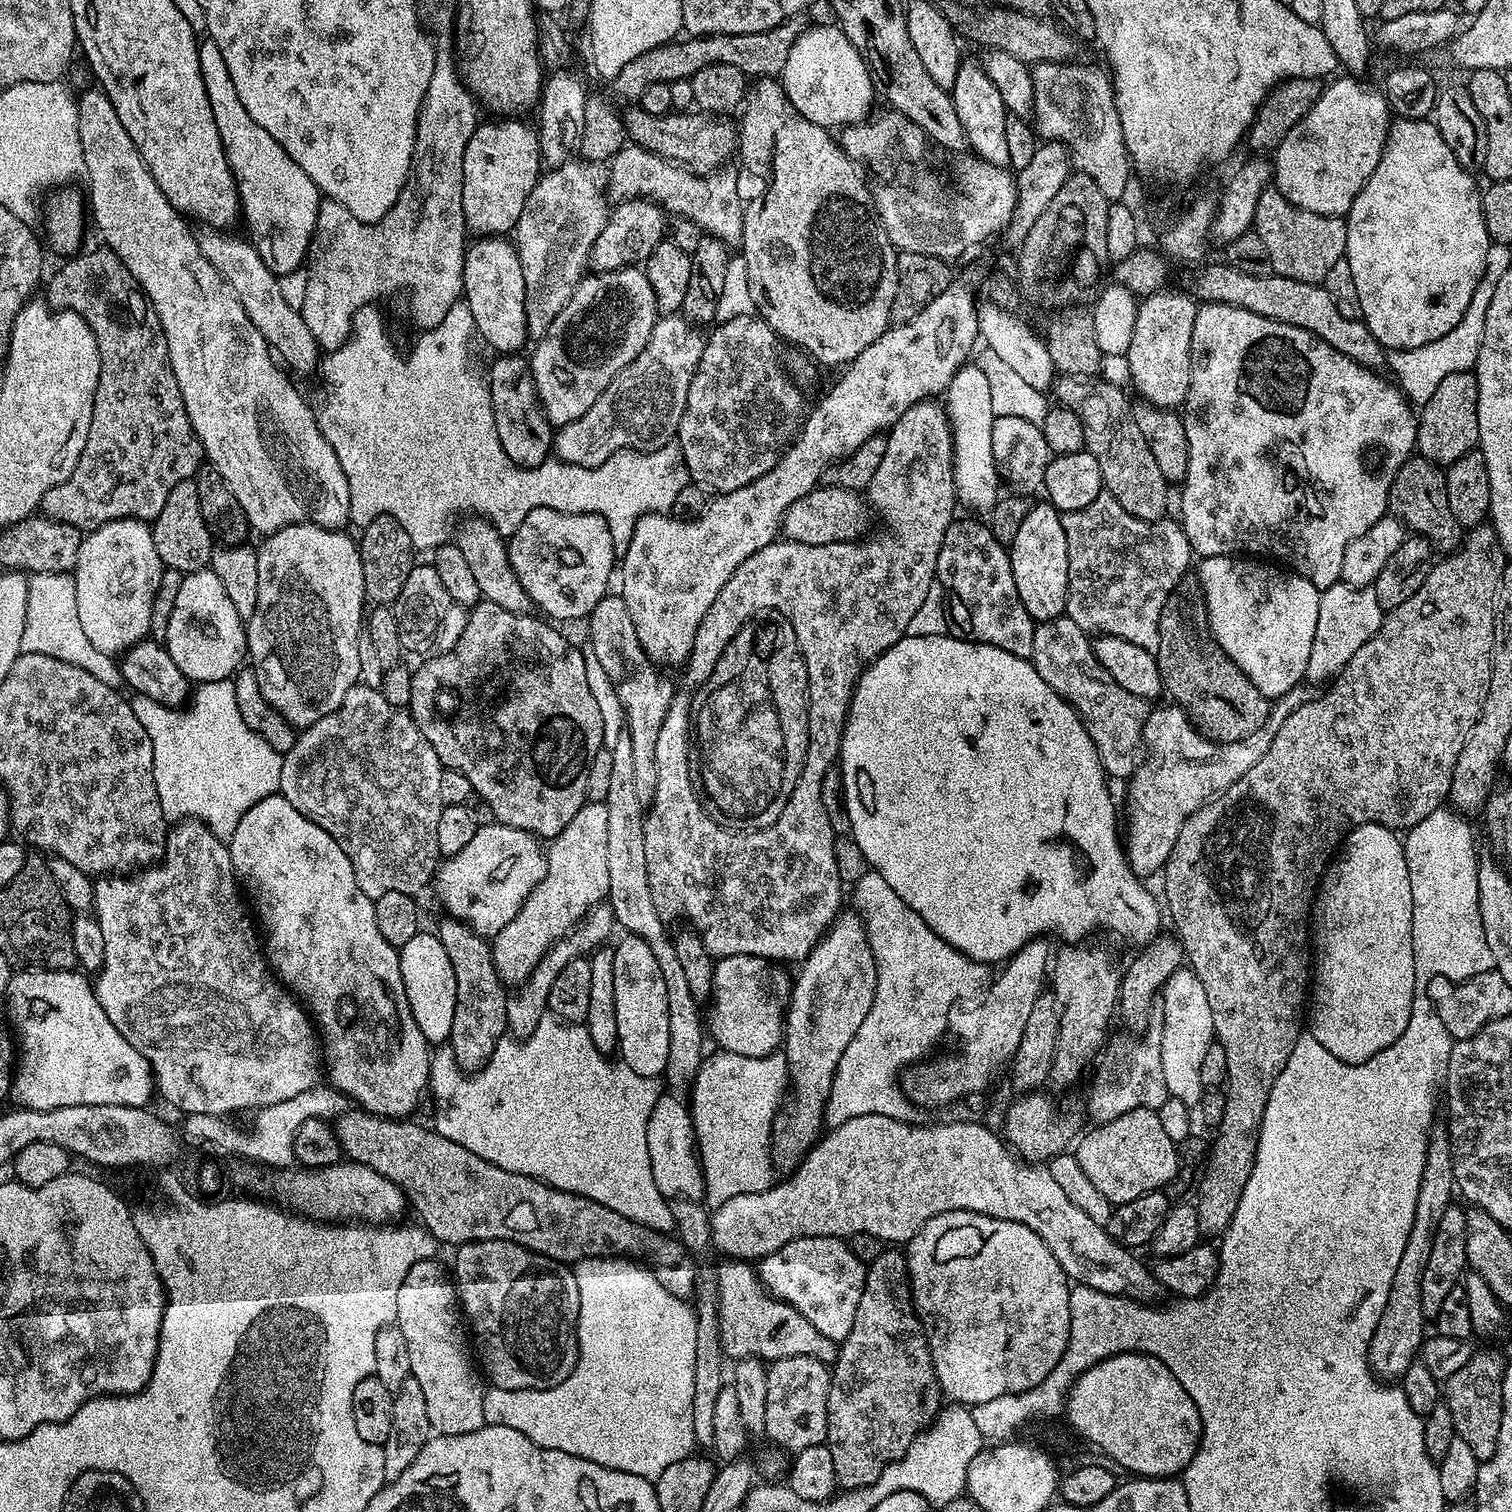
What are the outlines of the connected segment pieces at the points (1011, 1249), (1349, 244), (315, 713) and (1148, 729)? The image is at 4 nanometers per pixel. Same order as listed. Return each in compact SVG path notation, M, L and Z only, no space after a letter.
M966 1210L943 1212L926 1221L916 1236L907 1241L906 1255L908 1257L908 1280L912 1283L912 1303L916 1305L916 1314L920 1317L928 1338L928 1349L932 1355L941 1393L947 1399L948 1396L952 1399L949 1401L960 1406L971 1406L990 1402L990 1398L1025 1392L1038 1386L1038 1382L1042 1382L1042 1378L1046 1378L1046 1374L1054 1370L1070 1338L1070 1281L1068 1275L1062 1270L1062 1266L1058 1266L1058 1258L1050 1254L1050 1246L1046 1246L1046 1242L1042 1242L1042 1238L1038 1238L1038 1234L1030 1230L1030 1226L1022 1226L1018 1222L990 1218L986 1214Z
M1396 118L1391 121L1388 140L1384 143L1384 153L1370 178L1362 186L1362 190L1354 198L1350 210L1346 214L1346 250L1344 255L1350 264L1354 287L1357 290L1358 302L1361 303L1361 317L1364 325L1374 334L1374 338L1385 350L1410 350L1418 346L1426 346L1442 334L1450 334L1458 322L1462 322L1462 314L1466 314L1466 306L1470 306L1470 298L1474 298L1474 290L1478 290L1478 282L1486 270L1486 254L1490 243L1484 225L1484 215L1480 198L1481 189L1476 189L1473 173L1466 172L1454 158L1450 146L1442 142L1442 134L1438 134L1435 123L1428 120L1412 120L1416 118Z
M291 524L263 537L264 545L258 548L258 604L254 606L254 614L246 621L246 652L250 657L251 667L256 669L258 686L262 690L262 698L282 714L297 729L303 730L318 722L318 718L326 718L338 706L342 706L342 698L346 698L346 690L358 683L359 658L358 642L362 629L366 624L366 597L364 594L364 575L362 574L362 558L357 541L347 536L347 531L334 528L323 528L317 524Z
M1300 686L1291 688L1285 696L1279 697L1271 705L1264 727L1250 734L1250 738L1229 744L1218 744L1208 739L1179 706L1153 707L1149 711L1142 737L1142 748L1148 751L1148 761L1137 763L1126 784L1126 855L1134 875L1149 878L1163 869L1170 858L1170 850L1174 850L1174 842L1178 842L1178 830L1182 830L1186 818L1238 782L1238 778L1242 778L1242 774L1246 774L1246 770L1266 754L1278 726L1282 726L1284 719L1298 710L1298 706L1305 704L1306 694L1302 689Z

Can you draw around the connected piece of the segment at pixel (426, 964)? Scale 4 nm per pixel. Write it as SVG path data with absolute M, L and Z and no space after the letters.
M427 930L417 932L400 953L400 977L404 983L404 993L418 1030L428 1040L429 1045L440 1046L447 1041L454 1026L454 1002L456 1001L456 979L454 966L450 966L450 954L442 947L439 935L432 936Z

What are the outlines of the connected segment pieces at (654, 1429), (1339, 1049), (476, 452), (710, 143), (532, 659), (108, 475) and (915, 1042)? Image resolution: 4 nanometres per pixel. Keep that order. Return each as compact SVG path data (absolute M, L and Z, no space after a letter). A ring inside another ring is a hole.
M589 1258L579 1261L575 1265L574 1271L580 1299L578 1322L576 1323L576 1341L580 1347L580 1353L570 1378L566 1378L566 1382L562 1382L558 1386L542 1390L502 1390L489 1387L485 1391L482 1402L484 1422L494 1426L510 1426L510 1430L518 1430L518 1434L526 1434L526 1438L530 1438L530 1442L539 1444L541 1448L562 1450L562 1454L574 1454L578 1458L586 1458L612 1472L620 1470L626 1474L638 1474L638 1478L646 1478L655 1482L660 1477L660 1472L666 1470L666 1466L674 1466L676 1459L684 1460L693 1455L694 1449L697 1447L691 1405L694 1402L695 1346L697 1345L696 1313L693 1305L691 1303L688 1305L688 1302L679 1296L672 1296L670 1290L666 1290L666 1286L662 1286L662 1282L658 1282L656 1273L652 1271L651 1267L640 1262L633 1262L628 1258Z
M1357 824L1344 837L1342 851L1325 867L1320 877L1310 924L1314 929L1310 1035L1322 1042L1334 1058L1347 1064L1361 1064L1386 1050L1386 1046L1398 1042L1402 1030L1406 1030L1406 1022L1410 1022L1412 1003L1418 994L1418 973L1412 949L1410 870L1406 866L1401 837L1387 824Z
M457 302L446 314L446 318L442 318L438 327L421 331L416 345L412 348L412 353L405 360L396 353L396 348L392 345L391 338L388 337L388 328L384 325L384 316L378 309L379 307L369 306L357 310L356 317L352 320L352 333L349 334L348 341L340 348L331 349L323 357L318 368L319 375L324 375L324 384L328 387L328 393L321 398L320 408L318 404L315 409L316 421L322 434L330 442L330 446L334 446L334 454L338 454L338 462L342 462L342 474L346 474L346 482L350 488L348 518L353 525L356 523L357 526L363 526L374 522L374 518L379 516L393 516L402 526L402 530L406 530L406 534L410 534L413 549L435 550L453 539L454 525L457 523L456 515L459 512L468 512L464 514L475 514L477 517L486 518L488 523L493 524L505 538L512 536L514 530L518 530L518 526L522 526L522 518L526 518L526 514L530 514L530 510L549 508L559 512L594 512L606 522L614 547L617 550L623 550L630 542L636 521L641 520L650 512L667 513L672 507L674 498L678 498L678 490L682 490L690 482L688 468L684 465L684 456L675 443L667 444L665 448L653 448L651 452L621 450L596 468L565 464L559 458L550 458L539 468L518 467L514 462L510 462L510 458L506 458L506 450L502 450L502 442L498 442L498 430L494 430L494 410L490 402L488 385L485 377L481 373L479 376L475 366L472 365L472 336L474 340L476 323L470 314L468 305Z
M638 104L627 105L626 110L621 111L623 118L623 128L625 137L633 144L640 148L646 148L651 152L658 153L666 160L671 160L673 163L678 163L689 171L697 175L711 175L717 171L732 154L738 146L738 132L735 125L726 123L725 119L713 117L701 112L671 112L665 116L648 115L642 110Z
M481 599L469 611L466 628L462 631L458 642L454 643L454 648L450 649L449 652L433 654L434 656L430 657L420 669L417 667L413 671L408 708L412 721L418 726L418 730L426 738L426 742L430 742L430 746L434 746L434 754L438 754L441 765L444 768L458 770L462 774L466 774L466 778L470 778L473 793L481 796L488 803L490 810L494 810L499 823L518 830L526 830L530 835L548 842L553 836L562 834L562 830L566 830L570 818L574 818L574 814L578 814L580 807L586 803L586 774L590 762L604 748L604 731L602 730L602 714L598 710L598 701L595 700L594 693L590 691L590 686L586 682L585 653L579 652L558 629L551 628L551 626L556 626L549 623L547 619L539 619L535 620L532 614L511 612L494 602ZM445 690L452 694L457 692L465 700L464 709L453 720L443 720L442 717L436 716L438 697Z
M107 246L99 247L93 252L84 250L65 259L64 265L49 278L48 296L46 295L47 303L51 307L57 310L76 312L88 323L90 330L94 330L94 338L98 342L98 354L100 355L100 373L98 374L98 386L94 394L94 406L90 418L90 434L86 434L86 446L78 458L78 466L74 466L74 474L70 474L70 478L66 478L66 482L46 490L40 503L43 515L48 516L51 520L57 520L81 530L100 528L103 524L109 524L115 520L142 520L145 522L155 520L158 514L162 514L162 506L166 506L166 498L170 498L170 490L174 490L174 486L178 486L178 482L193 479L205 459L204 448L200 445L196 431L193 430L190 418L186 414L186 406L182 402L182 390L178 390L178 382L174 378L174 370L170 366L166 334L158 322L156 311L148 303L148 297L144 295L140 283L130 274L130 270L126 270L122 258L118 258L118 254L114 254Z
M869 870L858 878L856 884L850 888L850 904L860 913L864 929L870 942L870 950L874 952L876 963L875 1002L870 1005L870 1014L858 1034L854 1034L850 1046L842 1054L842 1062L838 1062L838 1070L834 1074L834 1082L830 1086L828 1101L824 1107L823 1123L829 1129L842 1126L842 1122L850 1122L850 1118L862 1118L862 1114L882 1114L886 1118L911 1121L914 1105L904 1093L901 1081L892 1072L898 1074L905 1071L906 1066L913 1062L920 1062L924 1056L948 1032L948 1015L957 1003L956 1000L963 992L983 989L989 983L989 965L978 960L969 960L962 955L950 942L938 938L926 922L898 894L877 872Z

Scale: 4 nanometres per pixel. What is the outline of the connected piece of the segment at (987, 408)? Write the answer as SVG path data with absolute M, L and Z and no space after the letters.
M967 363L955 372L944 393L944 409L952 428L952 446L956 499L961 507L974 510L975 515L990 513L998 502L1002 481L993 456L992 410L990 385L985 374L974 363Z

